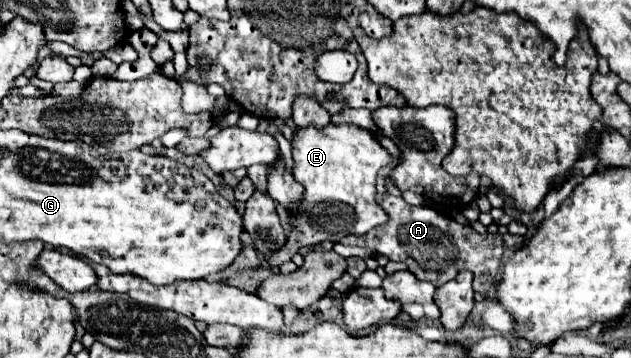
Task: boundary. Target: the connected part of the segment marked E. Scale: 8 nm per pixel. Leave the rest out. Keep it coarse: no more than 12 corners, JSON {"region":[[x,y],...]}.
{"region":[[298,128],[288,240],[336,244],[384,224],[368,130]]}

